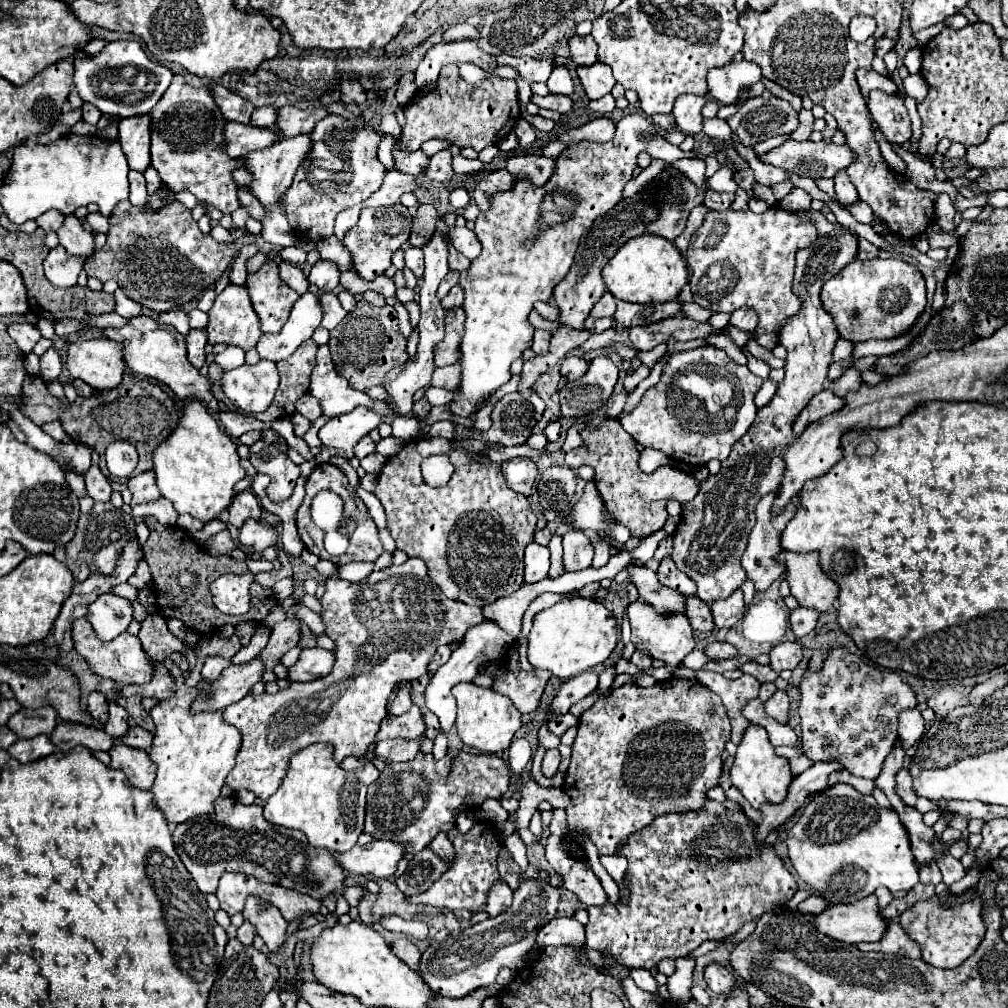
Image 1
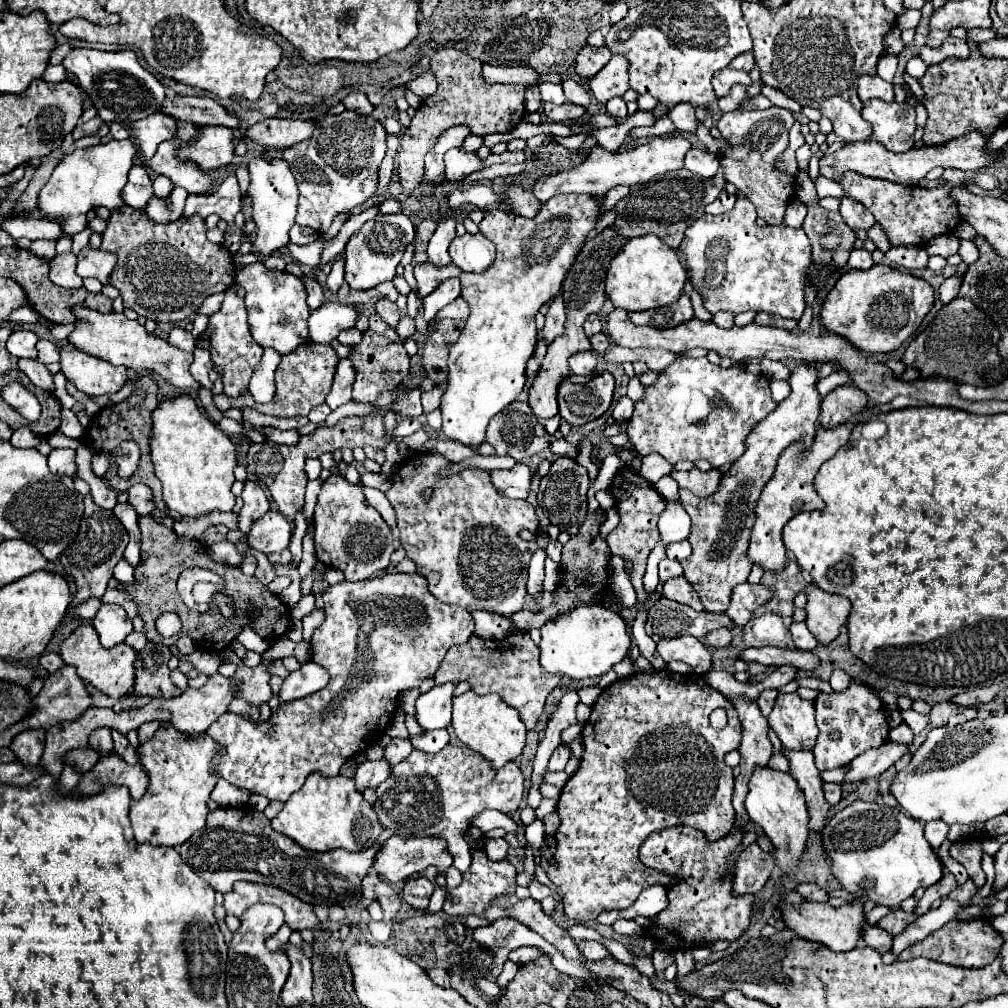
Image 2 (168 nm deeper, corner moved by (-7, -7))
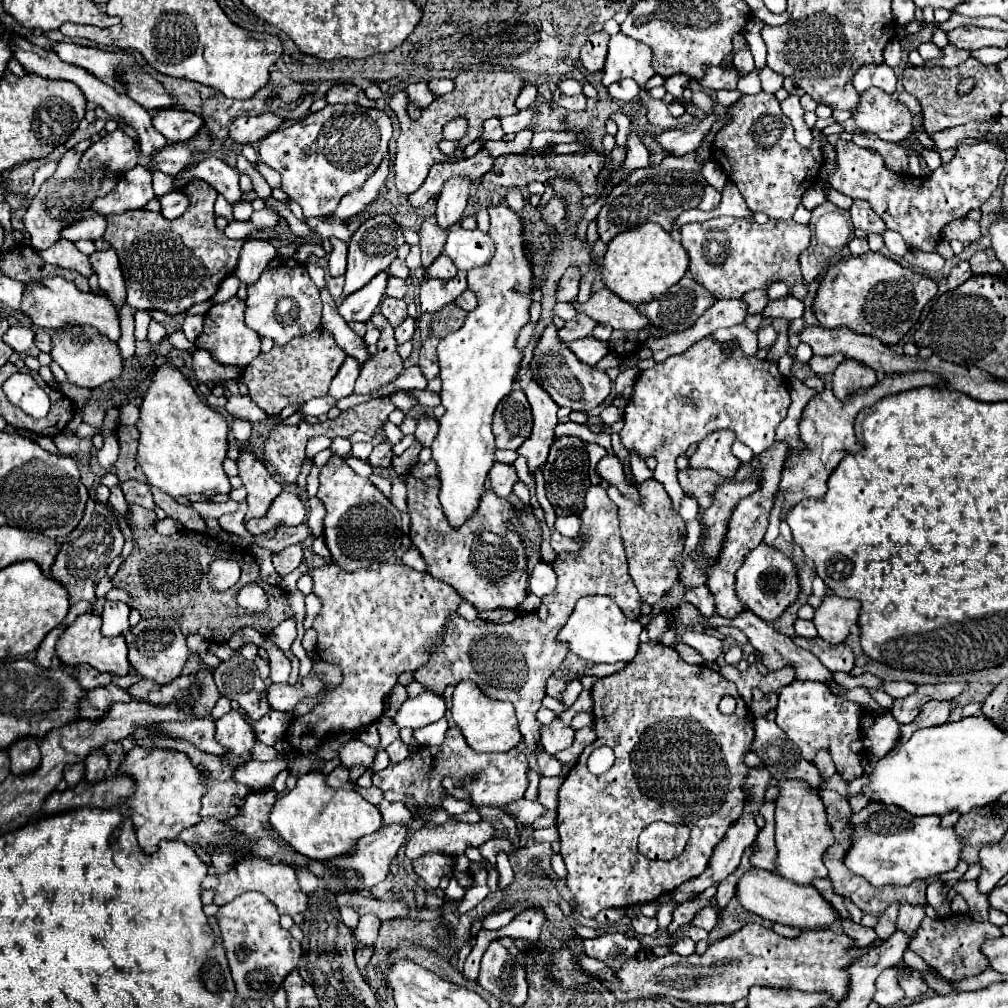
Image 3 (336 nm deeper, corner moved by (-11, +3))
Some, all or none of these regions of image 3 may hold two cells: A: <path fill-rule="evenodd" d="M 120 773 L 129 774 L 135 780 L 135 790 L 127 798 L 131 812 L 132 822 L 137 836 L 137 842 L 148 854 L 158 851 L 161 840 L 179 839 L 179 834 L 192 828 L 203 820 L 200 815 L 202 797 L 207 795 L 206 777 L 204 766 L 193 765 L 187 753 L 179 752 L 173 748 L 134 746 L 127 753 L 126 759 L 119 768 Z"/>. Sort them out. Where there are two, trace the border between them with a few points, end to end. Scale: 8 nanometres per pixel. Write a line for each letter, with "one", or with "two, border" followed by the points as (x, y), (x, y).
A: one

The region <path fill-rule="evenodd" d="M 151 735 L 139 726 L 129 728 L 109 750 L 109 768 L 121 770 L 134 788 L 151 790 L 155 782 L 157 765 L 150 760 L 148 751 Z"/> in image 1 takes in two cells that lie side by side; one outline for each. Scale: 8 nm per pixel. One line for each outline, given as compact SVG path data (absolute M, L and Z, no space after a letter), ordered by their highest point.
M139 726L129 728L125 736L121 736L118 741L124 745L149 751L151 746L151 735Z
M116 740L109 750L109 768L121 770L134 788L151 790L155 782L157 765L150 760L148 751L124 745Z

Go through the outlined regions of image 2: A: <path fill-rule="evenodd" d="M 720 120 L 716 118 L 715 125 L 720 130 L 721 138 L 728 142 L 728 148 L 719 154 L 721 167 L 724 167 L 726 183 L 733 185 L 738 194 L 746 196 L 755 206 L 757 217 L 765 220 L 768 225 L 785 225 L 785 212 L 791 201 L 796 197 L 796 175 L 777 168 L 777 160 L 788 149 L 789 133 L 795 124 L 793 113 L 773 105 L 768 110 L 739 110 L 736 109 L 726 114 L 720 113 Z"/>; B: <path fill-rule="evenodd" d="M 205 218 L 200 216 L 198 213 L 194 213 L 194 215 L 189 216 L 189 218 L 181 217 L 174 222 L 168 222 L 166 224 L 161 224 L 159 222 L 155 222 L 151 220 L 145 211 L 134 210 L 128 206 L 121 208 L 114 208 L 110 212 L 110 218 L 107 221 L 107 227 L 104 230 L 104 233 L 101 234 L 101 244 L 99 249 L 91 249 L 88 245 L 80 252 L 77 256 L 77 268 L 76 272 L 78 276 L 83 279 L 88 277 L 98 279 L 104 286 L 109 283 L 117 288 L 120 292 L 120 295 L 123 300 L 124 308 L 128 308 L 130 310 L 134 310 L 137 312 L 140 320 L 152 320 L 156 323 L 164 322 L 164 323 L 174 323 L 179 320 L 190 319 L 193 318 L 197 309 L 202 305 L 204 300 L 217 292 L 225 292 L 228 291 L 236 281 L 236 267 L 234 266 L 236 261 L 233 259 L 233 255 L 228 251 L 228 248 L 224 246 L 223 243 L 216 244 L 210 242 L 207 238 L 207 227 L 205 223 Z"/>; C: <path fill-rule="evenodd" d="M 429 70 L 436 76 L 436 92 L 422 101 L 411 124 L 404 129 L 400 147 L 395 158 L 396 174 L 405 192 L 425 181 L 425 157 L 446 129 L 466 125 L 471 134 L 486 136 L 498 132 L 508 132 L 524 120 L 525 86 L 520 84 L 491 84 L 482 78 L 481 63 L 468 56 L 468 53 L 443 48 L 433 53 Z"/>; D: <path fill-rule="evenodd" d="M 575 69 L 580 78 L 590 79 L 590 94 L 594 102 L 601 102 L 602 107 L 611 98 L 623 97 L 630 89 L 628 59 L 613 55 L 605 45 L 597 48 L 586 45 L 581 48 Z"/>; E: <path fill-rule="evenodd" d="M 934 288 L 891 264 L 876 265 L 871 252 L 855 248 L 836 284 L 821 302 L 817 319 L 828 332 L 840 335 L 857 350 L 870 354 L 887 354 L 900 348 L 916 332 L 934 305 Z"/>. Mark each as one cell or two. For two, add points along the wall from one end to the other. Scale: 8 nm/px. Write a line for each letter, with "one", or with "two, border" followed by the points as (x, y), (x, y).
A: one
B: two, border (99, 249), (109, 251), (116, 257), (115, 266), (109, 273), (109, 282)
C: one
D: two, border (613, 55), (602, 67), (590, 79)
E: two, border (873, 263), (866, 269), (847, 268)

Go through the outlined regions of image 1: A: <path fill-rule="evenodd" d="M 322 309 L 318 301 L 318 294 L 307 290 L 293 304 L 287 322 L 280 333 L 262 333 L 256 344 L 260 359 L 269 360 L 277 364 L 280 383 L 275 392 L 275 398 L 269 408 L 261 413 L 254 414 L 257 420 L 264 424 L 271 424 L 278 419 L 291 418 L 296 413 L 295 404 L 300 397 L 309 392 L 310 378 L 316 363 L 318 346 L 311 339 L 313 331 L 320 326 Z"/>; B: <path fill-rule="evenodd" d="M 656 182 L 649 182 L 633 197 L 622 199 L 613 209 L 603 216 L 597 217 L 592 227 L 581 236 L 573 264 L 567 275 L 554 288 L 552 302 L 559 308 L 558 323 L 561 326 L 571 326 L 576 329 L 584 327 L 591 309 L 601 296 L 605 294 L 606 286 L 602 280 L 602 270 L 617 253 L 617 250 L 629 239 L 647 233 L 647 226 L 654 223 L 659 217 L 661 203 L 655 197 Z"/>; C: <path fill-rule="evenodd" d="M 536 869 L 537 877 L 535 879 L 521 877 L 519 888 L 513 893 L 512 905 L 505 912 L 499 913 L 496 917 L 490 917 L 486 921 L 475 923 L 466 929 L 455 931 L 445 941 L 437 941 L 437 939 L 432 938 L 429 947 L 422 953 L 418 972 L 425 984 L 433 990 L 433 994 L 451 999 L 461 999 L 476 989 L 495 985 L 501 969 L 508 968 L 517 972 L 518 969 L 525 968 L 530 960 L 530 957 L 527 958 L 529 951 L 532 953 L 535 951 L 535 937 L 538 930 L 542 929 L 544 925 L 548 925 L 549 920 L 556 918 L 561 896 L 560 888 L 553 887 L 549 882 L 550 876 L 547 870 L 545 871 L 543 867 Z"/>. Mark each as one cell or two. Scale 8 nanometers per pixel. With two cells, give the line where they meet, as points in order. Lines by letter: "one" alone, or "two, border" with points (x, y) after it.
A: two, border (310, 339), (305, 340), (291, 354), (276, 363)
B: one
C: one

